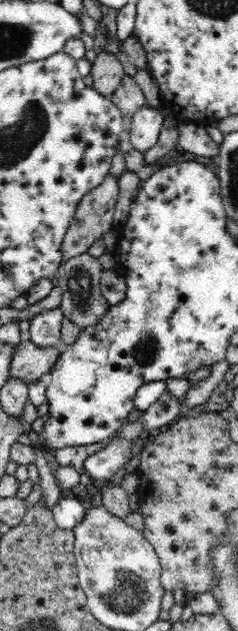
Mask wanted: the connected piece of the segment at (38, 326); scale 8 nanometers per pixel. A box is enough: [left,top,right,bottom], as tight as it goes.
[30,307,64,349]

